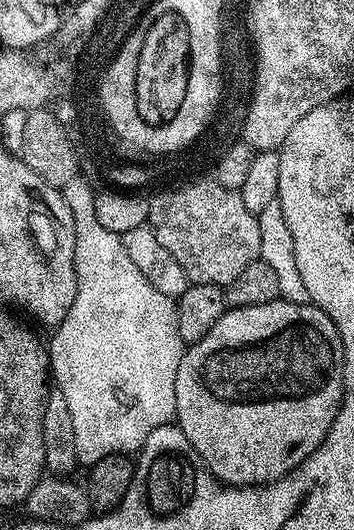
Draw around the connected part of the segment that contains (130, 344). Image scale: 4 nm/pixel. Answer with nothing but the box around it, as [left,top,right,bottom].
[47,177,186,465]

